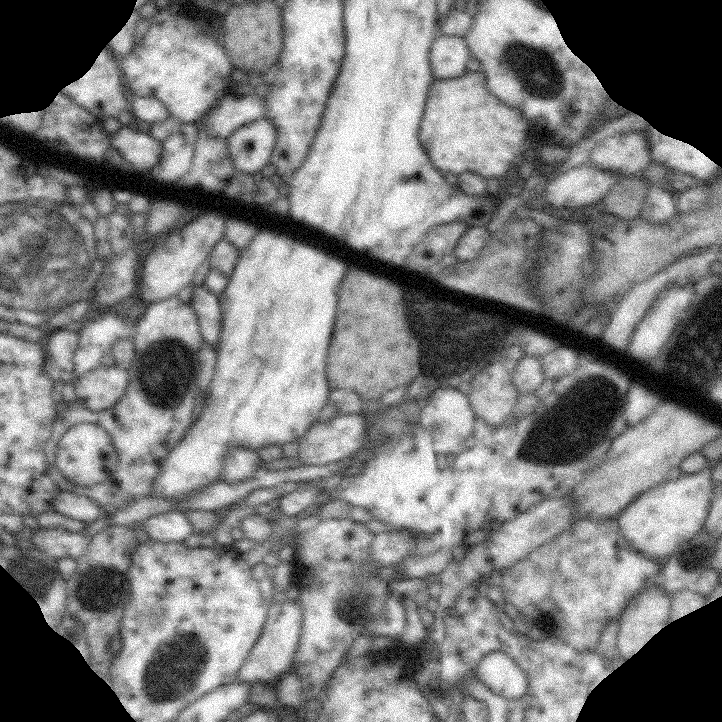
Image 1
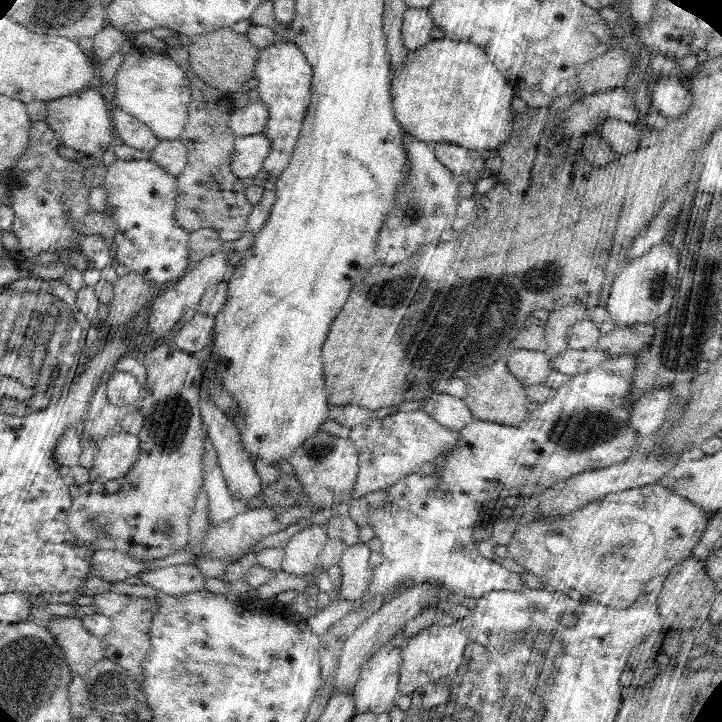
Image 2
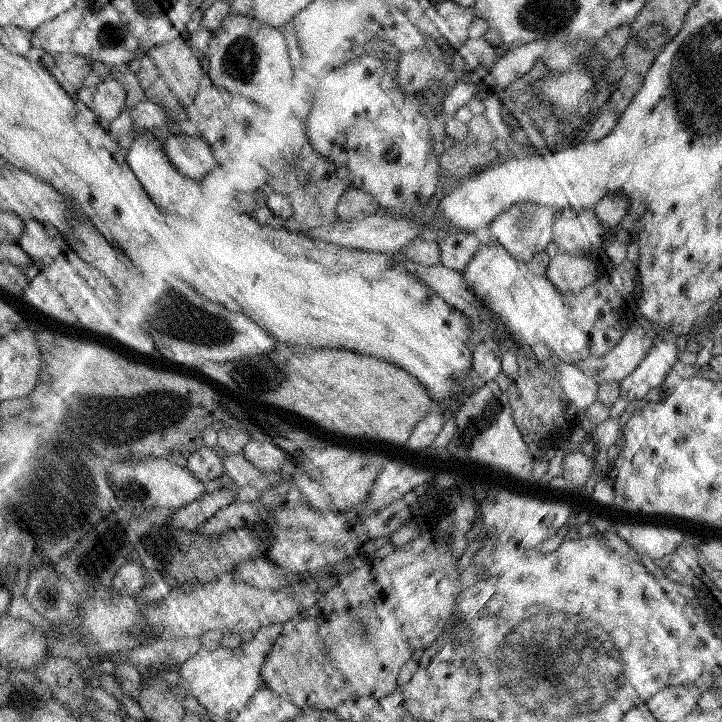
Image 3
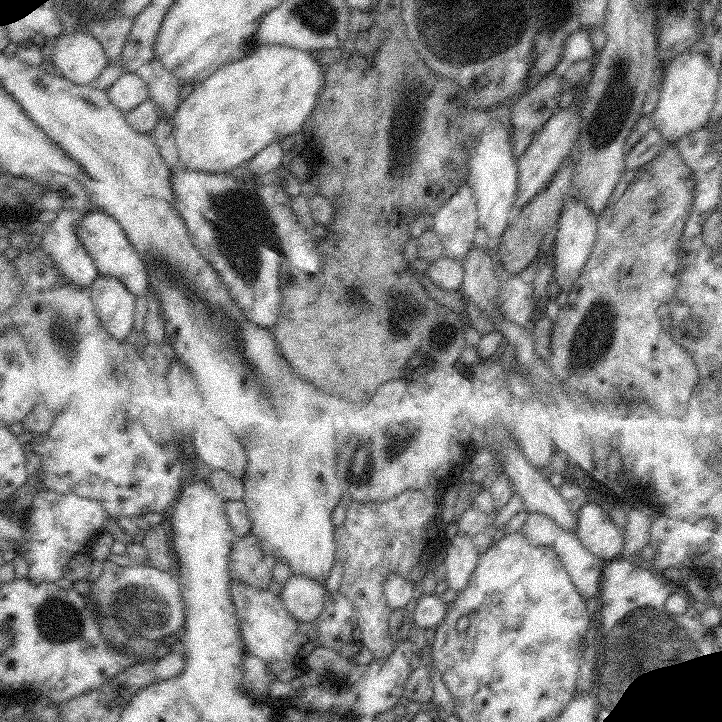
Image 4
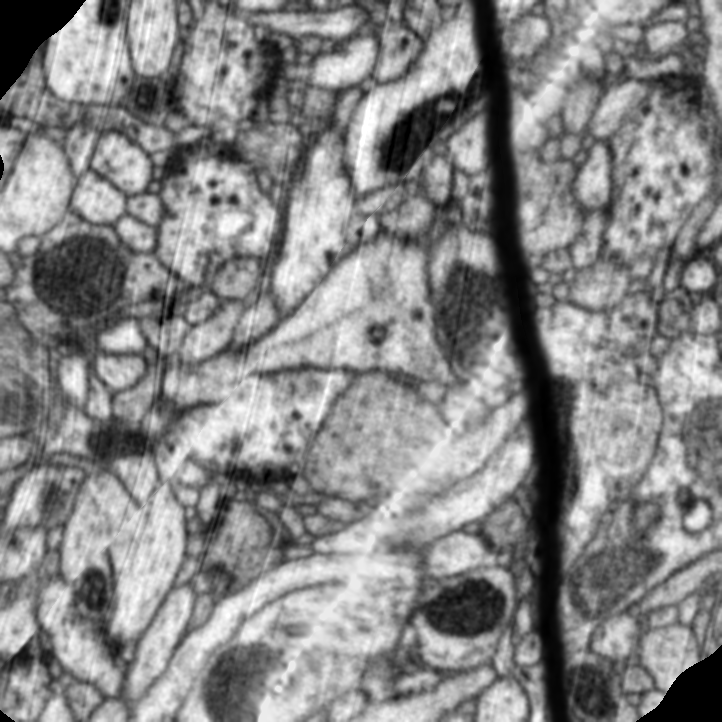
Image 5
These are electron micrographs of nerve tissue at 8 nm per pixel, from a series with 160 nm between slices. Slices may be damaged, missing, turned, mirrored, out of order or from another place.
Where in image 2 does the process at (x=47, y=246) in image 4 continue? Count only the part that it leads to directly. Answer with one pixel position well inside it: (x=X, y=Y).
(x=249, y=121)

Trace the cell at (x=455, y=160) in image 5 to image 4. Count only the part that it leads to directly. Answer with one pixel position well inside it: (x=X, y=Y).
(x=303, y=597)

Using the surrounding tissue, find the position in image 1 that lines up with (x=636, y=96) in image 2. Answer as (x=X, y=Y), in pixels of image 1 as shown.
(x=670, y=160)

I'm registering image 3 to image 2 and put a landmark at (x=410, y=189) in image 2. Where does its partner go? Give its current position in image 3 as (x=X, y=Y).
(x=175, y=309)

